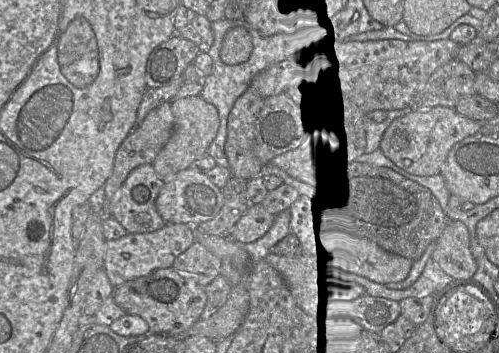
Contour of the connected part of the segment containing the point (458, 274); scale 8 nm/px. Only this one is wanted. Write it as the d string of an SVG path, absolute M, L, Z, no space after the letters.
M458 220L449 221L435 245L431 259L453 280L471 282L477 264L471 253L470 235L465 224Z

